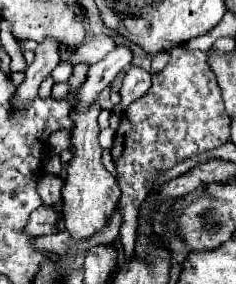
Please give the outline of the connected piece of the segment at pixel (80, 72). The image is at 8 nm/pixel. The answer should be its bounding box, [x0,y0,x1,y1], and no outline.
[69,64,89,92]

